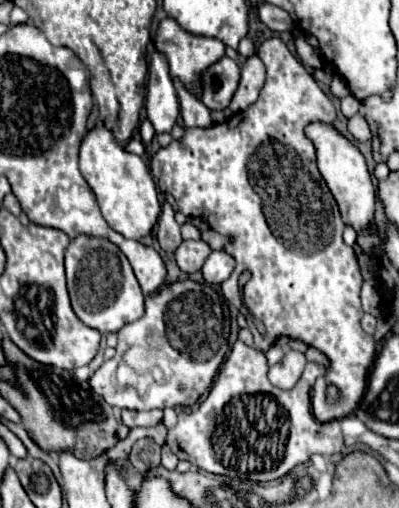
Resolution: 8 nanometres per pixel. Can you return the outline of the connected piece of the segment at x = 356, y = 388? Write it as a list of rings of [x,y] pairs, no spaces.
[[[273,36],[265,40],[259,46],[257,56],[267,68],[267,80],[257,102],[221,124],[209,128],[185,128],[181,140],[173,140],[151,158],[151,174],[157,178],[157,186],[163,194],[165,188],[173,194],[177,208],[187,218],[201,216],[215,232],[229,238],[224,250],[237,262],[229,280],[237,280],[243,270],[251,272],[251,280],[243,288],[243,302],[249,312],[265,324],[267,348],[277,336],[289,336],[303,340],[329,358],[331,368],[327,378],[341,390],[343,398],[329,406],[325,402],[327,382],[315,382],[311,406],[313,416],[319,422],[331,422],[355,412],[367,388],[369,368],[377,356],[375,338],[365,334],[359,324],[363,316],[359,300],[363,276],[357,254],[341,238],[345,224],[339,210],[335,212],[337,202],[317,170],[315,148],[303,134],[303,126],[309,122],[333,122],[335,108],[327,94],[317,86],[315,78],[279,38]]]

